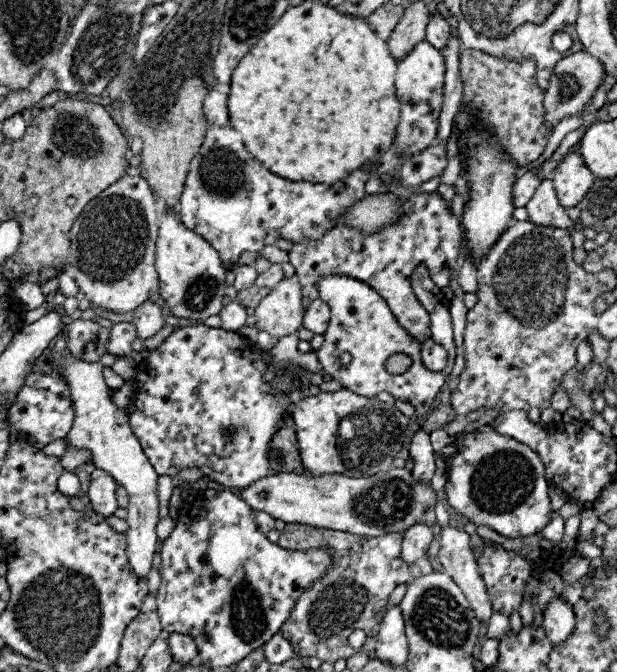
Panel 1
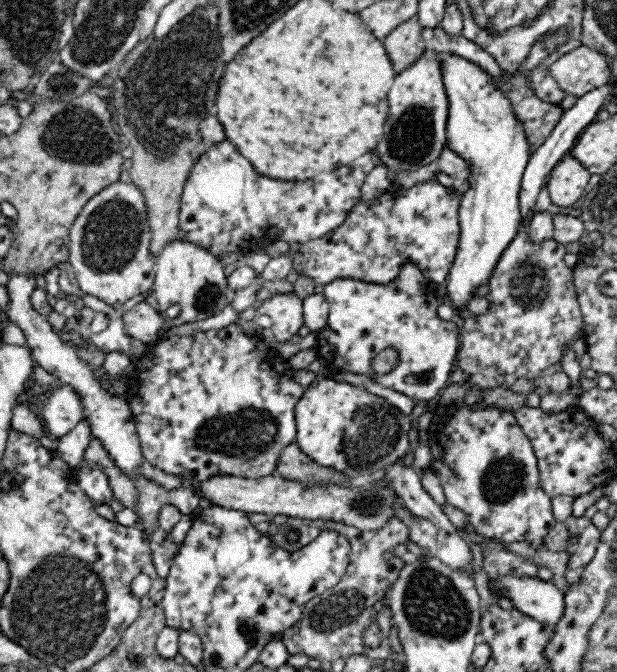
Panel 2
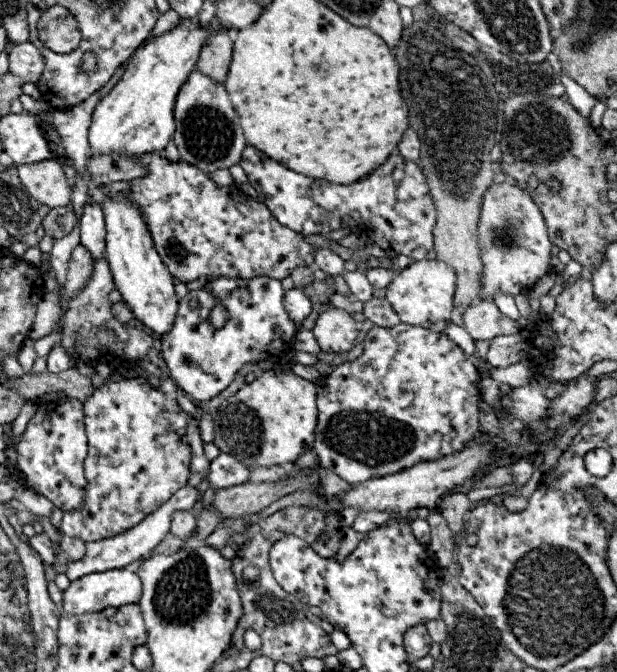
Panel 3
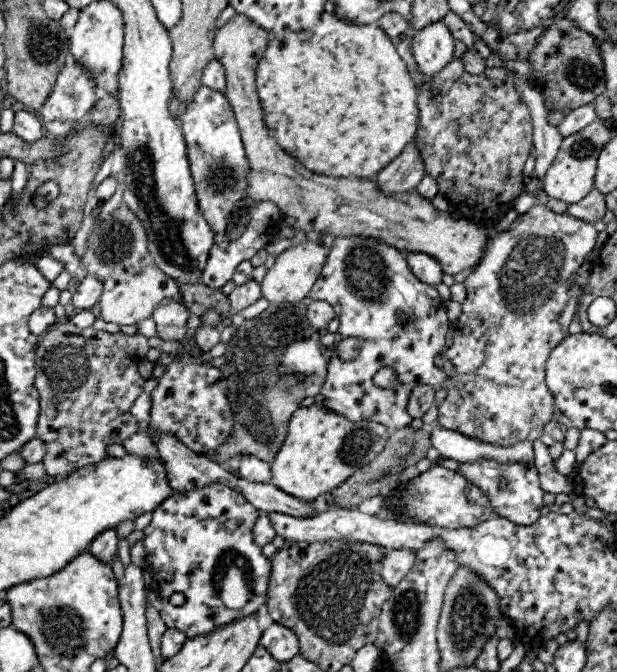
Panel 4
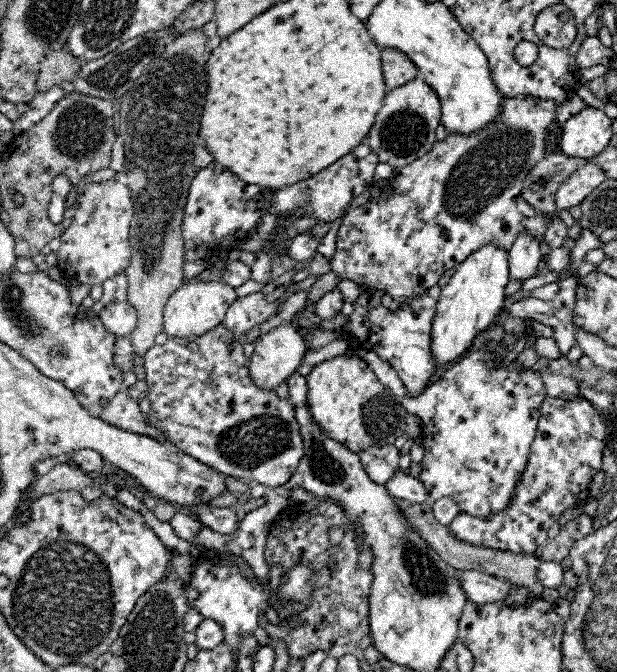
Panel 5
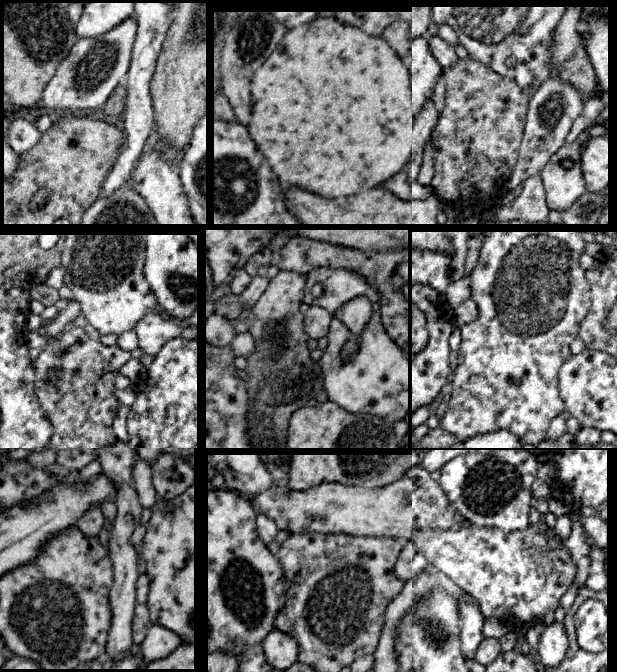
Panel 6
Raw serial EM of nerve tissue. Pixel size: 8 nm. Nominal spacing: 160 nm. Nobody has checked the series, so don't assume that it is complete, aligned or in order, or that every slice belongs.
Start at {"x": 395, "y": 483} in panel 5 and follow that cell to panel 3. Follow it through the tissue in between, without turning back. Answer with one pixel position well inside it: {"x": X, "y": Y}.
{"x": 117, "y": 552}

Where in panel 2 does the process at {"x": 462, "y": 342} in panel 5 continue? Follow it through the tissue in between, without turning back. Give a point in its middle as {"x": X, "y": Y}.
{"x": 481, "y": 127}

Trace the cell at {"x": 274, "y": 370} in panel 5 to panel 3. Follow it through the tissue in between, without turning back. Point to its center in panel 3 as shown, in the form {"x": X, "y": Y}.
{"x": 336, "y": 332}

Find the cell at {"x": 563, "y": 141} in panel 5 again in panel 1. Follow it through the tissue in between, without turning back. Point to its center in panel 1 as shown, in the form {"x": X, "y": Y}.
{"x": 604, "y": 146}

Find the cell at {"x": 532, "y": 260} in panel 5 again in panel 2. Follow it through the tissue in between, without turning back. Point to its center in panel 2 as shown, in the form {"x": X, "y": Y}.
{"x": 572, "y": 121}

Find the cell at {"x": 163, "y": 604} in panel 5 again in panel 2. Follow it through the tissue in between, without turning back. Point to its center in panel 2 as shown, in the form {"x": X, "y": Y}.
{"x": 134, "y": 660}

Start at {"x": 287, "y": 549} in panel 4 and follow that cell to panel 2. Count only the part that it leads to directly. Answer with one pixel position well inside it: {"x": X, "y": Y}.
{"x": 330, "y": 629}

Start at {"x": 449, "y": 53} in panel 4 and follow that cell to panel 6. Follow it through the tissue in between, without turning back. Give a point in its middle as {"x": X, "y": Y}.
{"x": 416, "y": 71}

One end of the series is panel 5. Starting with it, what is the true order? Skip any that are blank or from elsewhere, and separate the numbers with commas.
5, 3, 2, 1, 6, 4

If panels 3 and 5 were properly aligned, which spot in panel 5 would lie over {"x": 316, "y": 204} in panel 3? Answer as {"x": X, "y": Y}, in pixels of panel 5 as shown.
{"x": 300, "y": 204}

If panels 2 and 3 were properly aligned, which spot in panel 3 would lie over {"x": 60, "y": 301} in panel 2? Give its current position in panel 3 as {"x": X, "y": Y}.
{"x": 556, "y": 301}

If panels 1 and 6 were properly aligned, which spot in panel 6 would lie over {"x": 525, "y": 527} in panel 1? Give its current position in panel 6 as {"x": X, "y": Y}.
{"x": 515, "y": 529}

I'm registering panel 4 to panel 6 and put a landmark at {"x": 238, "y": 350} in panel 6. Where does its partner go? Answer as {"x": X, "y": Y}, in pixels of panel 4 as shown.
{"x": 242, "y": 344}

